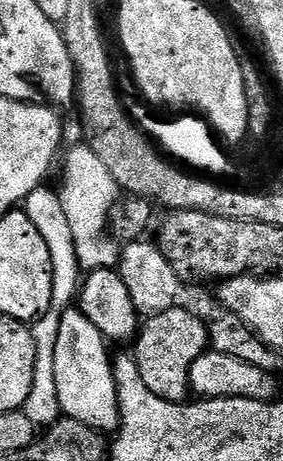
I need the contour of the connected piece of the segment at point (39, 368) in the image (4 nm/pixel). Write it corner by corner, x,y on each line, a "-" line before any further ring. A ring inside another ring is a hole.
49,186
37,187
27,197
22,210
32,225
39,230
40,235
47,242
48,251
52,256
53,291
52,305
41,318
35,320
32,330
36,341
36,370
33,373
32,392
23,407
26,416
38,427
47,427
61,418
59,397
56,396
55,353
56,340
59,337
60,317
79,296
82,284
82,270
79,259
76,257
75,238
69,228
68,217
65,216
64,207
60,204
57,192

